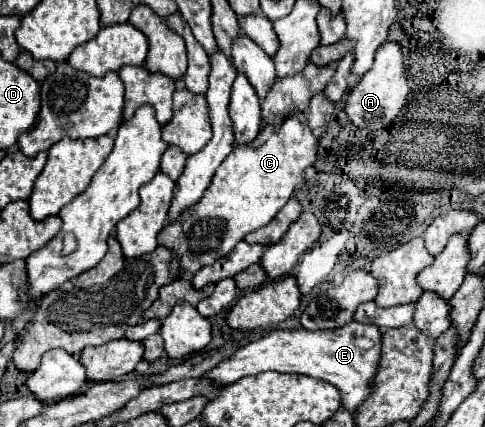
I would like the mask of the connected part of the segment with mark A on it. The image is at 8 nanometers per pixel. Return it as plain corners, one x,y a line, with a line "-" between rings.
385,42
379,46
371,70
365,72
359,84
349,92
345,100
345,112
355,126
385,126
397,116
397,112
401,112
403,98
407,102
407,94
409,86
403,68
403,48
395,42

